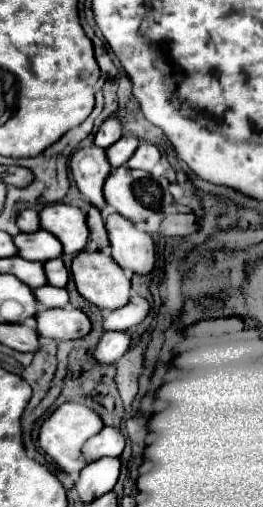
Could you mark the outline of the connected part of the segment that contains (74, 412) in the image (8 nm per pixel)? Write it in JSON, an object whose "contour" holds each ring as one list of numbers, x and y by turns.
{"contour":[[65,402,43,422,41,432,39,432,39,446,65,472,81,472,85,468,85,464,87,464,85,454,83,454,83,444,91,436,99,434,103,426,105,426,103,420,91,408,87,408,83,404,75,404,75,402]]}

